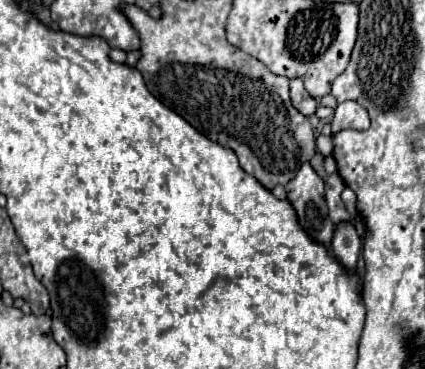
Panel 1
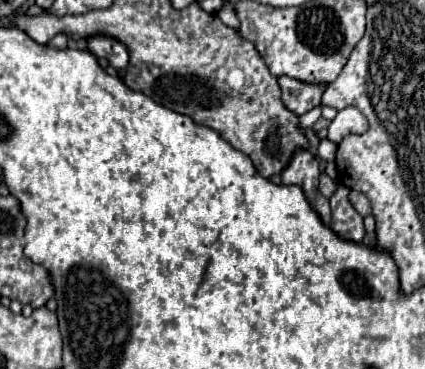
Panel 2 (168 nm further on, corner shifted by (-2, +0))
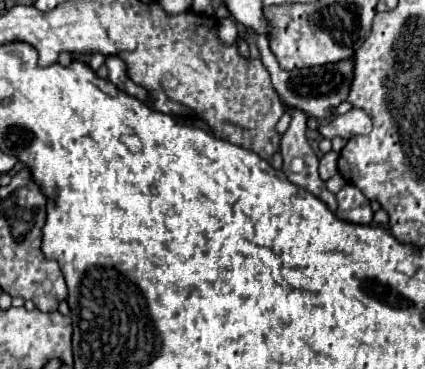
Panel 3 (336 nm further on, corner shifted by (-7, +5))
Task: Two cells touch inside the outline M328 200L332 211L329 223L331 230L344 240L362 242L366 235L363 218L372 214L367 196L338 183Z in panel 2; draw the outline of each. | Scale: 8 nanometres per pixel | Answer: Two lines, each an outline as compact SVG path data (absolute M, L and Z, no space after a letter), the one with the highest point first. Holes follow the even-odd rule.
M338 183L338 186L329 197L332 217L329 227L339 237L352 242L362 242L366 235L364 228L364 216L361 216L349 201L351 190L347 186Z
M351 190L351 193L349 193L349 201L351 201L351 205L353 205L353 208L355 208L361 216L366 217L372 214L369 199L367 199L367 196L362 192Z

